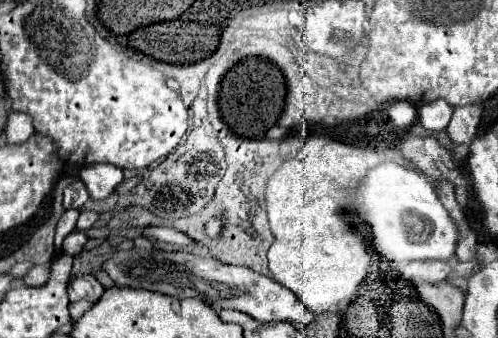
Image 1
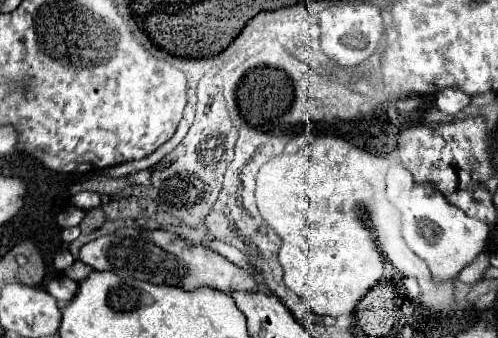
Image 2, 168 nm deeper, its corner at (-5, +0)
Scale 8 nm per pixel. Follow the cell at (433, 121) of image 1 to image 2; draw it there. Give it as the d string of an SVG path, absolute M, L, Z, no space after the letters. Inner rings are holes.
M446 89L446 91L440 91L438 97L436 97L436 107L438 111L442 111L444 115L456 115L458 111L462 111L468 103L470 103L470 95L462 93L460 89Z

